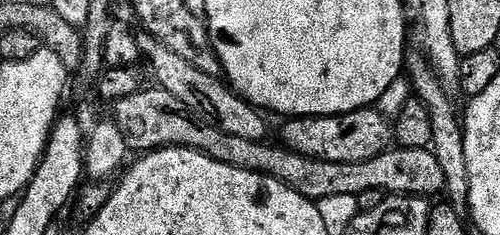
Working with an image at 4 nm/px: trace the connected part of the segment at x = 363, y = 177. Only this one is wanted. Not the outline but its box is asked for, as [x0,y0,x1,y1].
[112,88,445,202]

